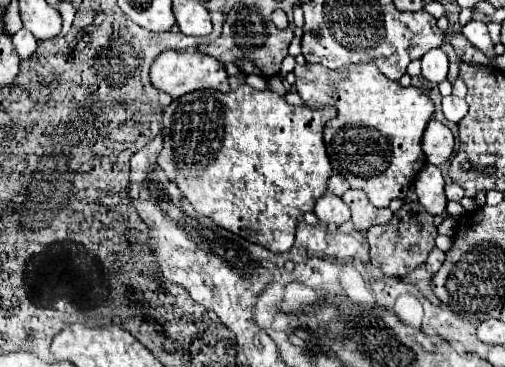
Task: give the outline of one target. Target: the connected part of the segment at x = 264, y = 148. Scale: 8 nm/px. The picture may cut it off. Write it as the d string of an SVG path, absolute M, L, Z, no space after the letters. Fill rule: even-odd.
M240 84L236 90L222 94L196 90L176 98L164 110L164 148L158 164L182 190L198 214L212 218L218 226L246 238L272 252L288 252L294 244L298 218L314 210L320 196L326 194L332 164L324 146L324 126L336 116L334 106L312 110L308 106L290 106L272 90L254 90Z

